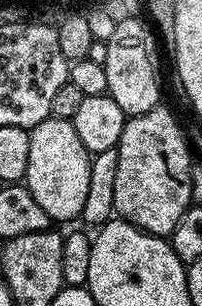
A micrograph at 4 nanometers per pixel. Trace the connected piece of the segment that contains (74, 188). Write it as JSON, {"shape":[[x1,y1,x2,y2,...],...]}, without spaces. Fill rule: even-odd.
{"shape":[[49,116,30,130,30,164,26,164,24,182,30,196,38,200,38,204,46,212,53,223,72,222,80,218,82,208,86,204,86,192,90,192,90,164,92,155,82,144,78,132,74,132,74,124,66,120,58,120]]}

